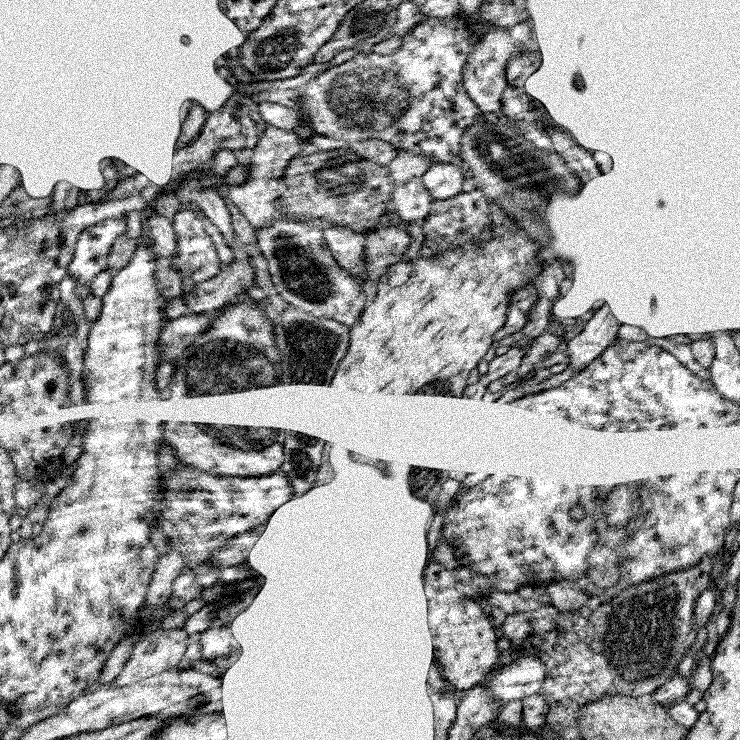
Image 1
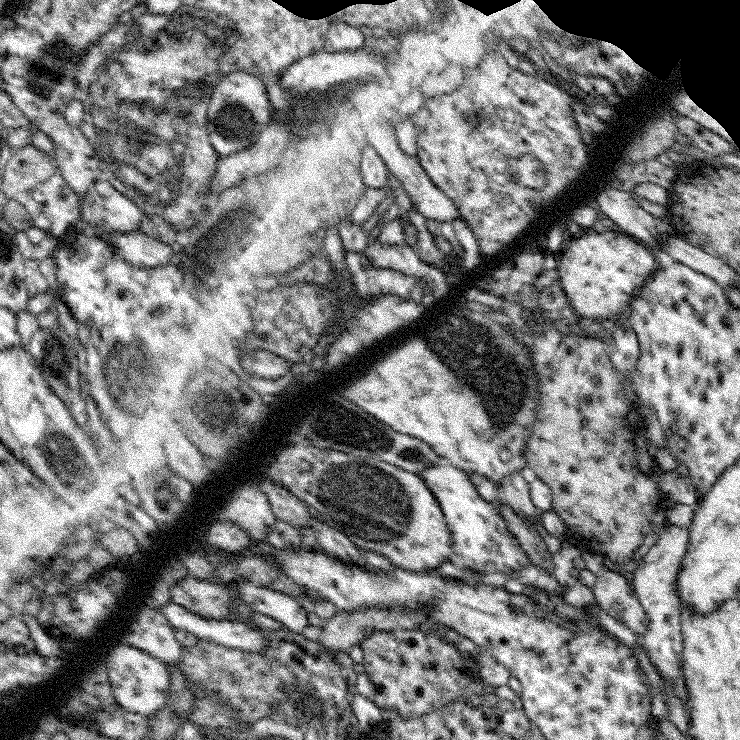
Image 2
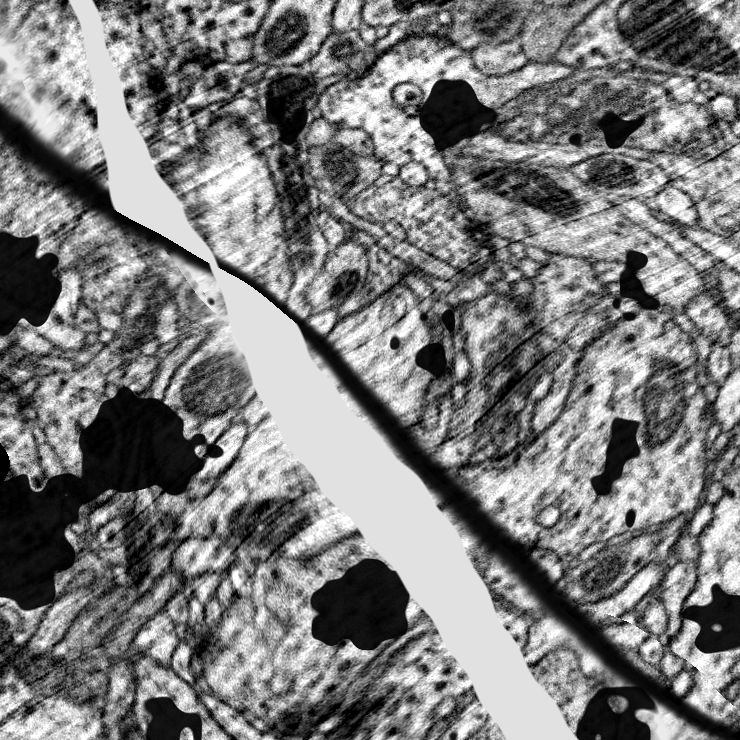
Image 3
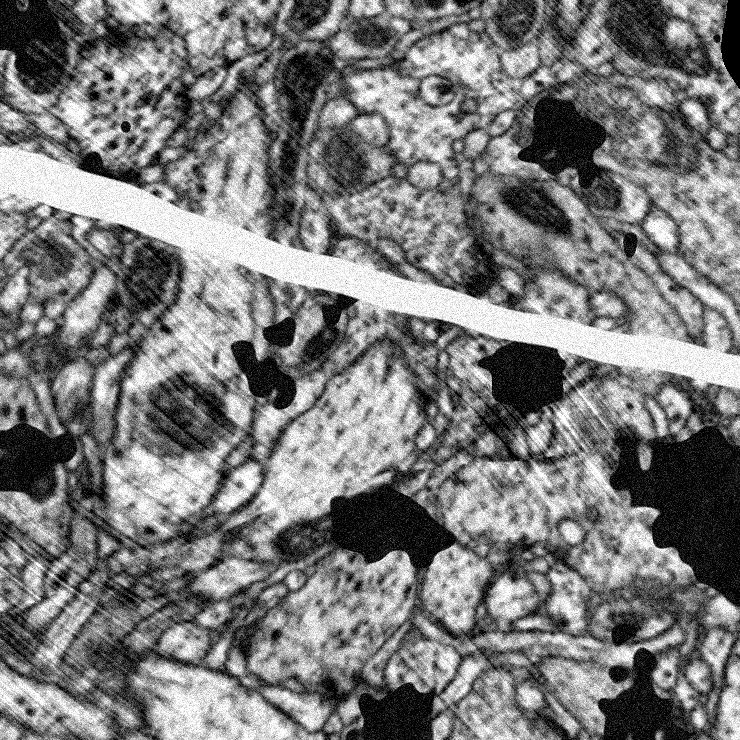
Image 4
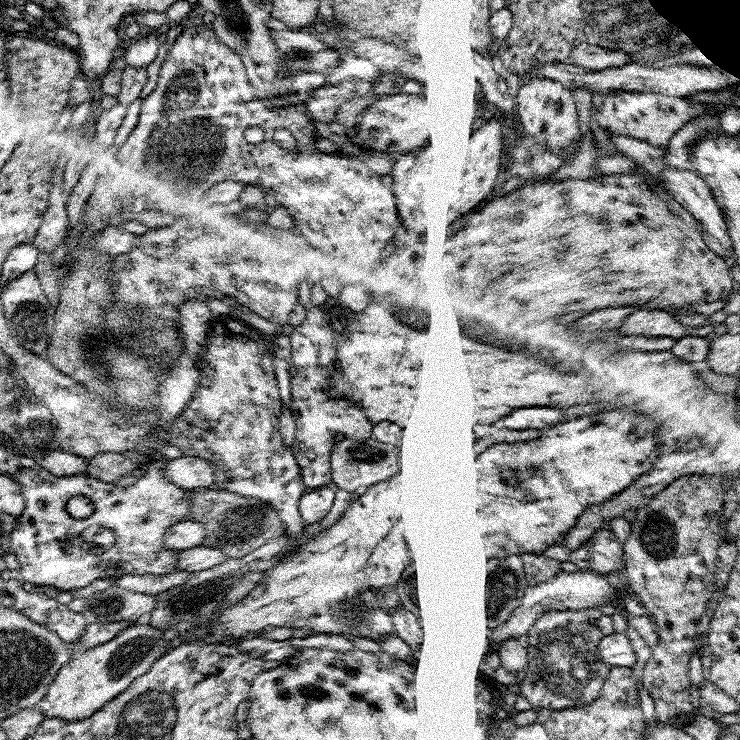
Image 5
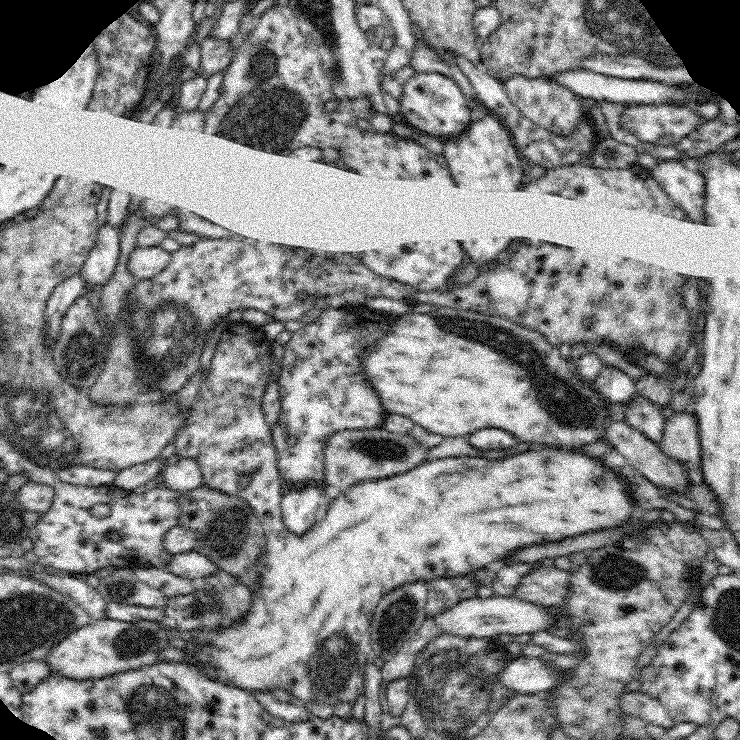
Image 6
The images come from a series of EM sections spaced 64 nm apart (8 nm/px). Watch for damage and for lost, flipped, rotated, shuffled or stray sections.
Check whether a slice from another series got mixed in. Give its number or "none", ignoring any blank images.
none

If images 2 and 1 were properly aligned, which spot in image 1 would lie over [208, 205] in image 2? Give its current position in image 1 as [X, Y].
[550, 147]

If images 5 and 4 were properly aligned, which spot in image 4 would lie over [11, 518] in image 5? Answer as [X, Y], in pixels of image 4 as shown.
[506, 56]

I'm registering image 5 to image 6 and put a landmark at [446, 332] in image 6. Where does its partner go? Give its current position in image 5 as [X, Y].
[404, 324]

